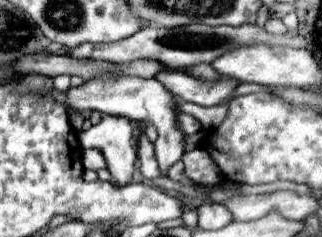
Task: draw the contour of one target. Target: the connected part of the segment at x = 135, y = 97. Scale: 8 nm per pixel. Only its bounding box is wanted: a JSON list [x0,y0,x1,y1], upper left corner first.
[51,76,185,176]

